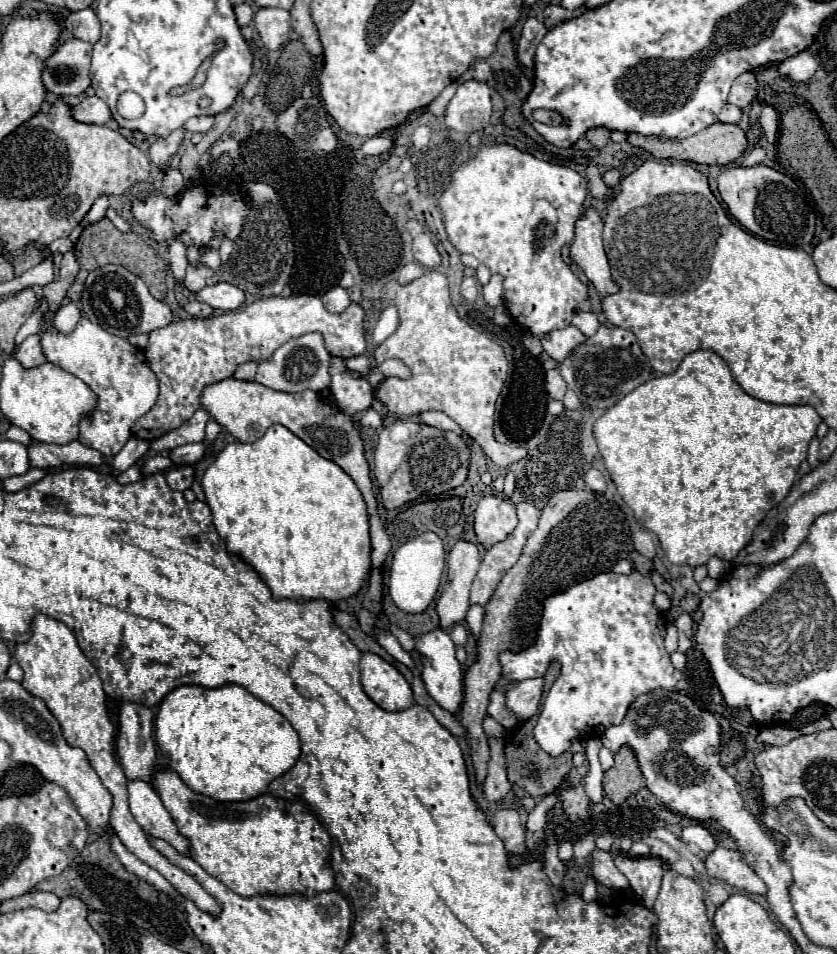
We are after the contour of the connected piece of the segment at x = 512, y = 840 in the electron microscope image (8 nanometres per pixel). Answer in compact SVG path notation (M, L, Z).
M504 808L504 810L494 812L492 826L494 826L496 834L502 838L508 852L512 852L512 854L524 854L526 852L524 850L526 848L526 844L524 844L526 830L524 830L516 810Z

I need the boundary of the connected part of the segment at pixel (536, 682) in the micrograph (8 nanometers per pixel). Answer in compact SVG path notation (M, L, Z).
M528 678L522 680L516 688L506 694L506 706L520 720L528 720L538 712L538 704L542 700L544 678Z

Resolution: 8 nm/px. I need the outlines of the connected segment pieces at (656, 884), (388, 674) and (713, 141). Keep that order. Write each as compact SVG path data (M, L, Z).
M624 854L614 856L616 868L628 878L630 888L636 892L640 902L652 910L654 900L660 890L660 880L664 876L664 862L650 856L650 858L628 858Z
M366 652L360 660L362 688L384 710L406 710L414 704L412 688L404 676L380 656Z
M716 122L712 126L708 126L706 130L684 138L684 140L662 140L656 136L642 136L642 134L628 134L628 142L632 146L640 146L646 152L650 152L654 158L674 158L674 160L688 160L688 162L696 162L696 164L732 164L736 158L742 156L742 152L748 146L748 138L746 132L736 126L736 124L722 124Z

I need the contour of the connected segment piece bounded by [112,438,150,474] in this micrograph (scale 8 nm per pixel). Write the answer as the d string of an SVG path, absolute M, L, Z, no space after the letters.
M130 438L130 440L126 442L126 446L114 456L114 460L112 460L112 470L114 470L116 474L128 470L132 464L136 464L136 462L148 452L148 448L150 448L150 446L148 446L146 440Z

